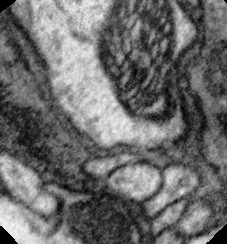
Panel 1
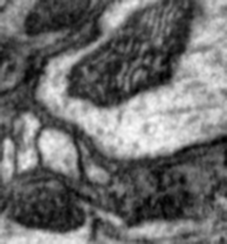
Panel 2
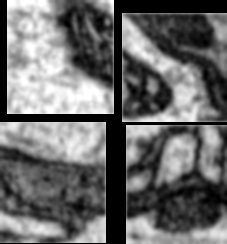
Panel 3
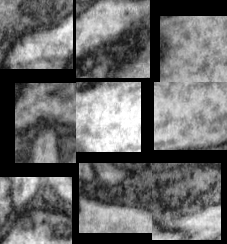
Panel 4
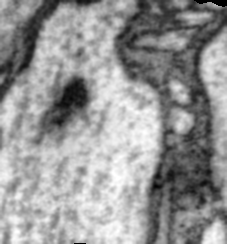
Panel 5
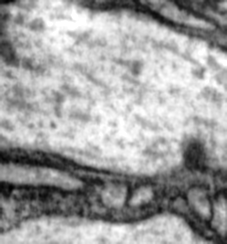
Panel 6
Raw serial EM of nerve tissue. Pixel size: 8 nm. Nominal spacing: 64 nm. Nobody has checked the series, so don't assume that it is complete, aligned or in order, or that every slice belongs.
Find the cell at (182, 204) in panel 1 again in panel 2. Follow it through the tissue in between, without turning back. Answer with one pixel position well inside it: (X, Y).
(6, 164)

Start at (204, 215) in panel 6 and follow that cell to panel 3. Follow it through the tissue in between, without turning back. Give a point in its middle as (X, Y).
(212, 140)

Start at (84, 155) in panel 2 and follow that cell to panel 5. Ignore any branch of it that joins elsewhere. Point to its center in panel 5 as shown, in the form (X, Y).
(184, 121)

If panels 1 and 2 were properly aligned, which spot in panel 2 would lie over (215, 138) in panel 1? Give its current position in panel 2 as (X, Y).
(29, 62)

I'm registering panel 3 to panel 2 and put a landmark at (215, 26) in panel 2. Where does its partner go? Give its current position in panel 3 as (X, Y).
(17, 17)

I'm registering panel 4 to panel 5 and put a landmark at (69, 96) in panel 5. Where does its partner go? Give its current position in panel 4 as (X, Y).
(85, 73)

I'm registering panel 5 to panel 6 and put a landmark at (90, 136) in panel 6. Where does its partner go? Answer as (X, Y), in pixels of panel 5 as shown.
(127, 146)

